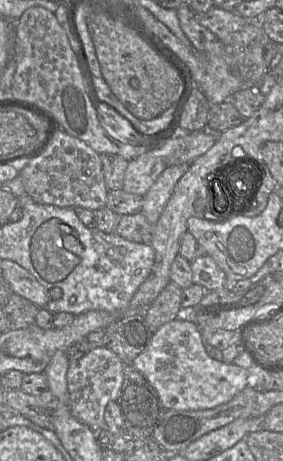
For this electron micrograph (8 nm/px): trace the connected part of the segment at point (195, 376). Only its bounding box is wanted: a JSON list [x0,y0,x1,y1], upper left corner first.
[132,318,251,411]

